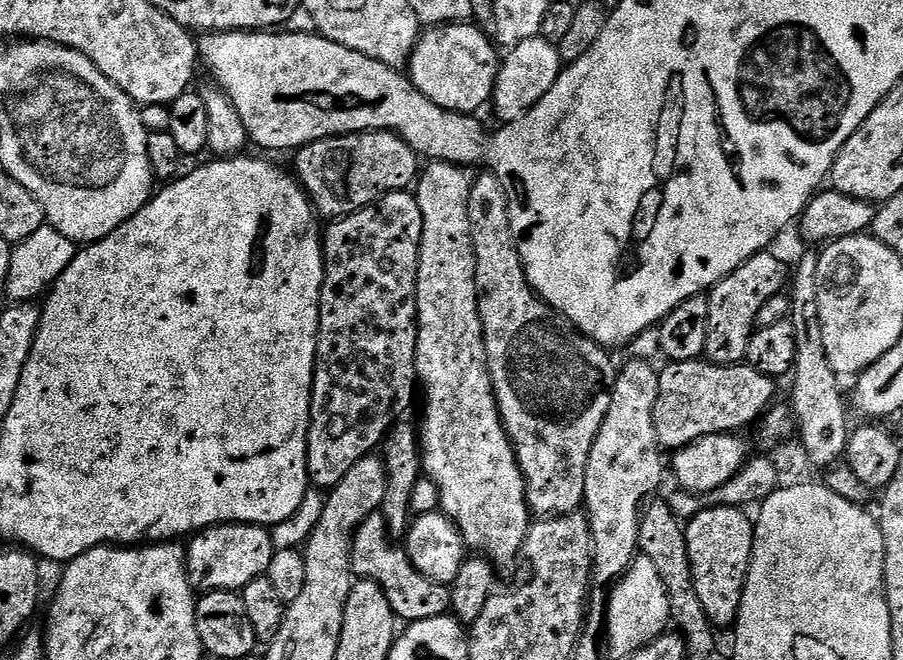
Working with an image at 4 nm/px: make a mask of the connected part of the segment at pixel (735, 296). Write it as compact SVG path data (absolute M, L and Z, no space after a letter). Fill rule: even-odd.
M772 250L759 252L750 257L745 264L738 266L738 270L734 270L725 280L719 280L715 288L707 293L708 329L703 355L711 363L722 366L745 363L744 355L750 346L750 338L758 327L761 310L772 298L781 295L785 264L785 261L781 260Z

